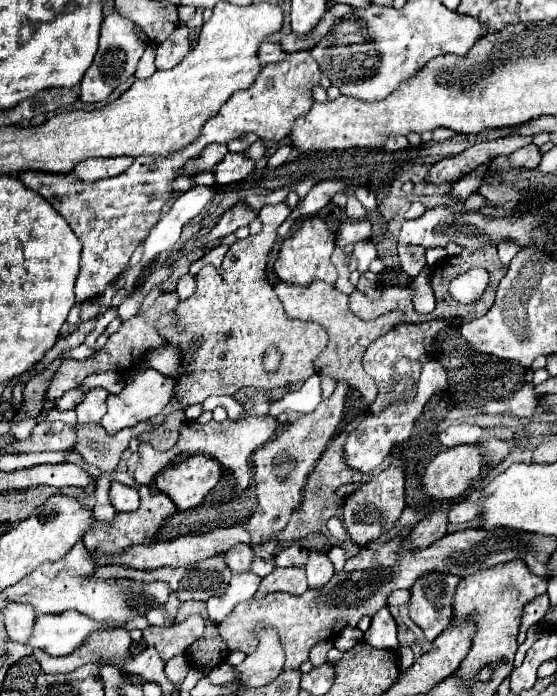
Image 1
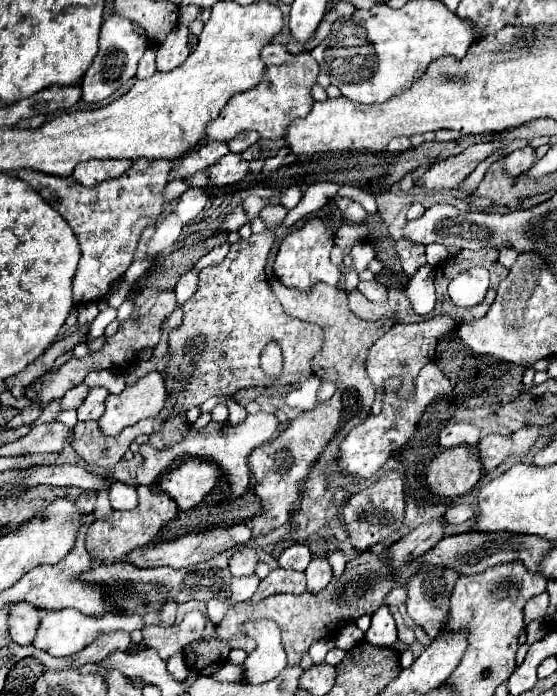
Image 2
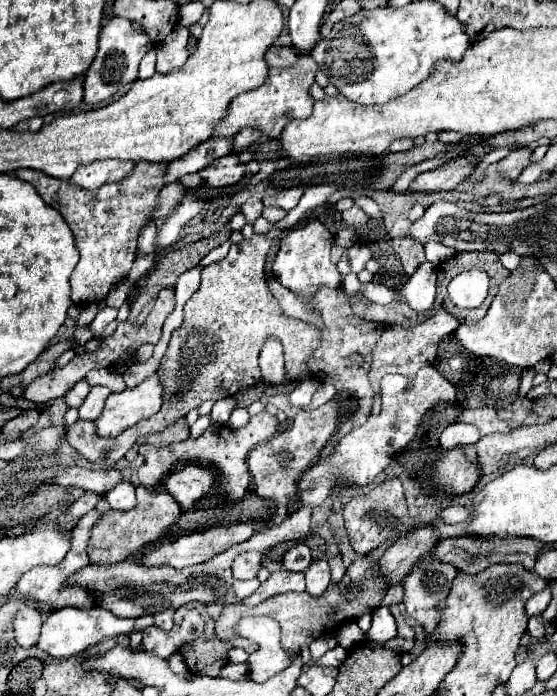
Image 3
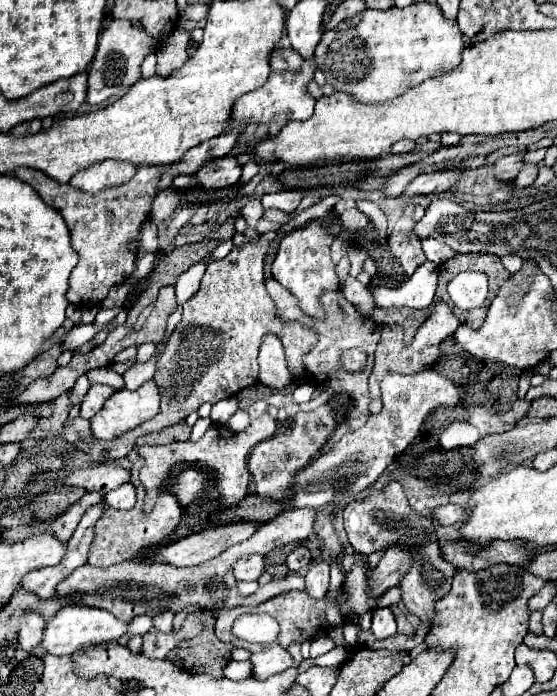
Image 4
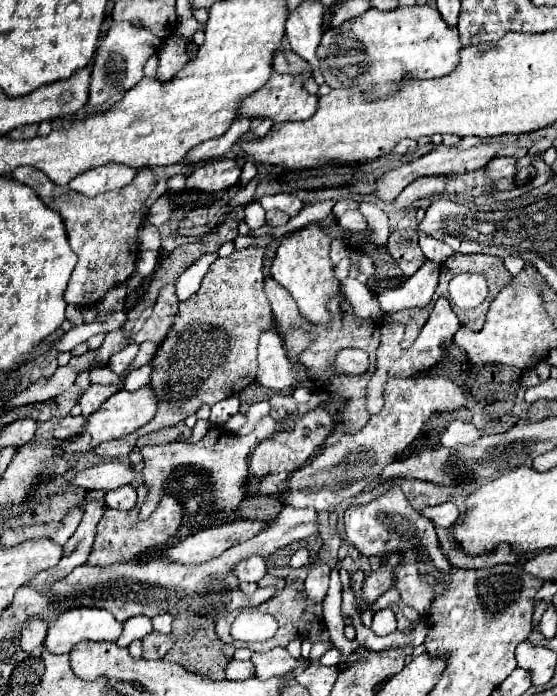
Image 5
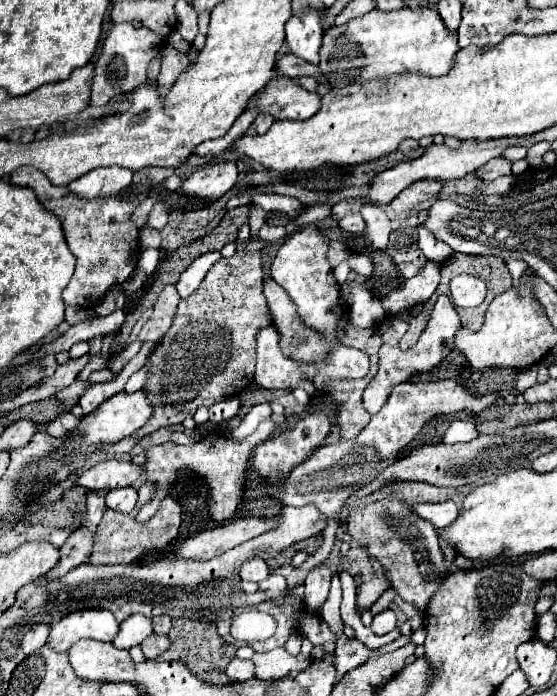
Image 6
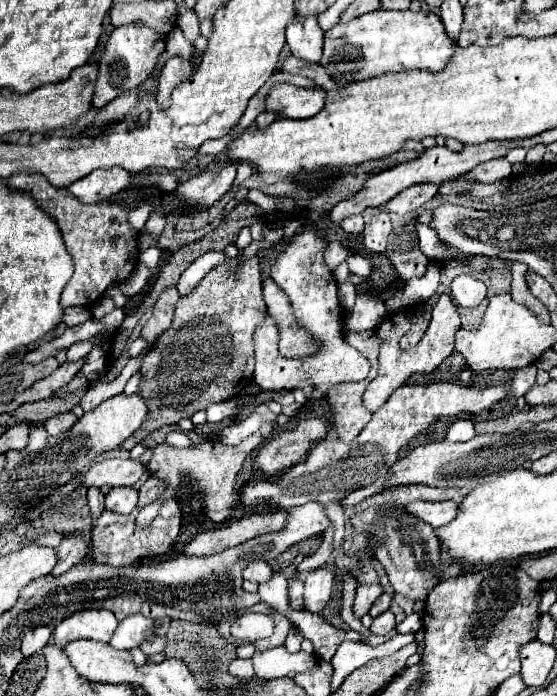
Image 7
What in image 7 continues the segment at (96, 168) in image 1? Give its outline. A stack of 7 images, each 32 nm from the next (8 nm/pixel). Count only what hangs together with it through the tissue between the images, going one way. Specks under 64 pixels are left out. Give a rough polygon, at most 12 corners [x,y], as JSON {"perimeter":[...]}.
{"perimeter":[[120,166],[90,172],[70,184],[78,200],[100,202],[128,188],[132,174]]}

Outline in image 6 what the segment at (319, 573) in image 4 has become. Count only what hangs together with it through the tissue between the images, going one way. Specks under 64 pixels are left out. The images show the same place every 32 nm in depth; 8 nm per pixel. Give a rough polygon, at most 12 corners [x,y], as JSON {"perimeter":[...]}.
{"perimeter":[[326,564],[308,572],[304,600],[320,608],[330,590],[332,572]]}

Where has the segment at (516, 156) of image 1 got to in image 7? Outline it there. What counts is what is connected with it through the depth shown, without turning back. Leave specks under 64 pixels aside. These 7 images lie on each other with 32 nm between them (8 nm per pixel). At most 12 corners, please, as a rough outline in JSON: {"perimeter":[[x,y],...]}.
{"perimeter":[[506,158],[480,164],[462,178],[490,184],[512,174]]}

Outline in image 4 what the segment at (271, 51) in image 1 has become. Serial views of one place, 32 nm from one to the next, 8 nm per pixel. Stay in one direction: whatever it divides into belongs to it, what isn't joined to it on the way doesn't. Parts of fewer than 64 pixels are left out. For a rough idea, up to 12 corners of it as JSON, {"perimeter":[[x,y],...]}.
{"perimeter":[[292,48],[270,52],[272,70],[296,70],[302,56]]}

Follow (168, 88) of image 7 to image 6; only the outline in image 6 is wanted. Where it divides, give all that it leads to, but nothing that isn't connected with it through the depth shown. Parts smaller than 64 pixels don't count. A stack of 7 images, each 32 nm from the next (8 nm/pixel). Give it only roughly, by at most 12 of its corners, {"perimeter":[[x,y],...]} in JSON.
{"perimeter":[[170,42],[162,48],[156,82],[164,94],[190,60]]}

